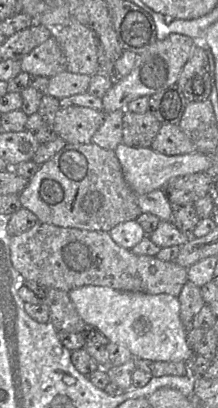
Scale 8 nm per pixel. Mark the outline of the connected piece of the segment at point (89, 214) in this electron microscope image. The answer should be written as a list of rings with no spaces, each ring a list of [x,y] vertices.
[[[93,142],[66,144],[52,158],[39,166],[25,189],[18,195],[22,207],[35,214],[39,222],[58,227],[109,232],[120,223],[136,220],[142,213],[138,205],[138,194],[126,182],[115,152],[103,149]]]

